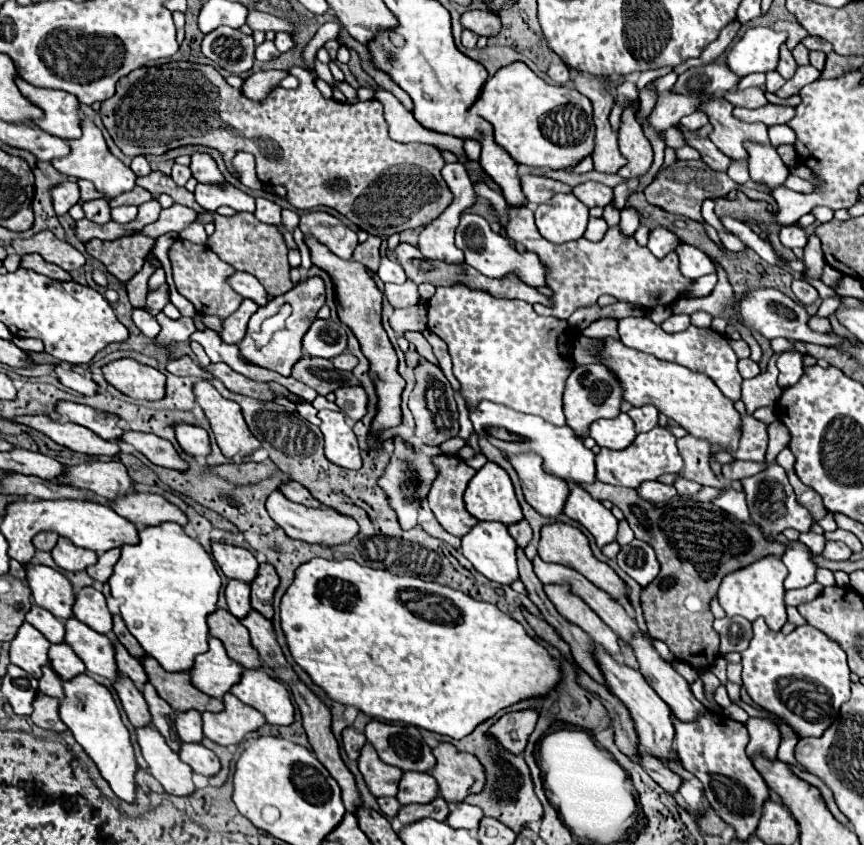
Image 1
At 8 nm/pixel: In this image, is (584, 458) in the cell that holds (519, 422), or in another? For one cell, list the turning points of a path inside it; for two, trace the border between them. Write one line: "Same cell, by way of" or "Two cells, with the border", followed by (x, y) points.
Same cell, by way of (569, 452)

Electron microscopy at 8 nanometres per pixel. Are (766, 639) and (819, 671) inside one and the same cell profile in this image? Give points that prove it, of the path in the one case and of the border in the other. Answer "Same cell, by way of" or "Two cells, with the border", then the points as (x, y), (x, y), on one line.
Same cell, by way of (790, 661)

